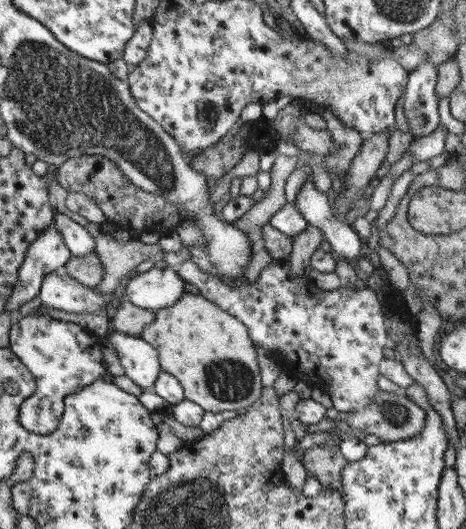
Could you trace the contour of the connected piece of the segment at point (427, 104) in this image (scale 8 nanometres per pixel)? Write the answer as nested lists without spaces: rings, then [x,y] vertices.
[[[420,62],[407,73],[402,112],[406,119],[406,132],[412,137],[430,134],[440,124],[434,92],[436,79],[436,65],[430,62]]]

